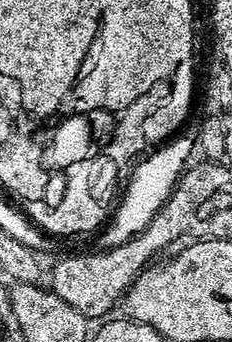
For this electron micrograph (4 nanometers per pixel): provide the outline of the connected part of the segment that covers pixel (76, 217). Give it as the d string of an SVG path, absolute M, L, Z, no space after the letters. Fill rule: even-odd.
M111 156L81 158L71 166L63 166L63 172L59 174L61 196L59 196L59 200L51 200L53 212L37 212L32 214L31 220L37 227L50 234L89 232L97 223L100 225L111 212L106 204L103 206L101 206L101 202L97 204L97 196L93 196L91 192L99 192L99 196L103 194L103 202L115 202L122 191L125 175L125 171ZM93 186L99 186L99 190L93 190Z

